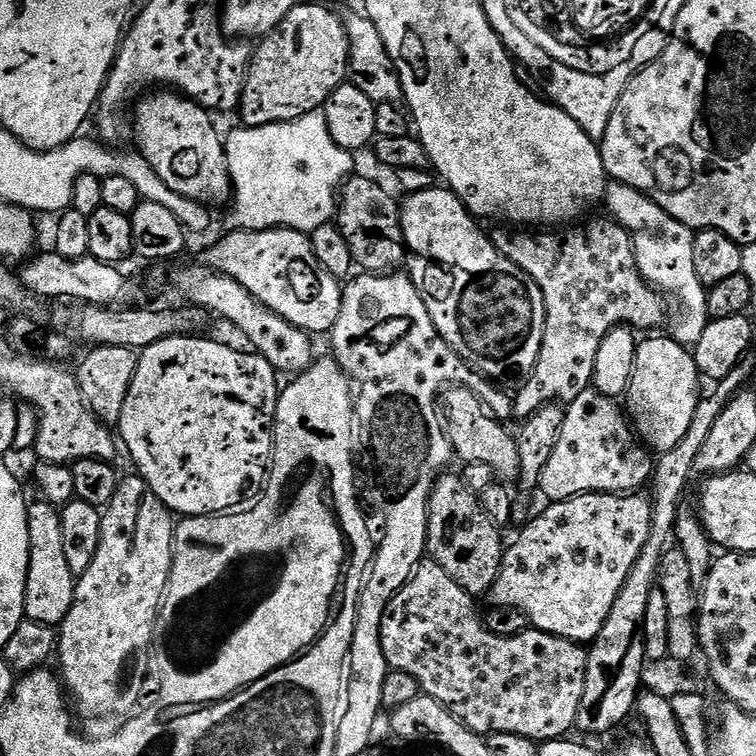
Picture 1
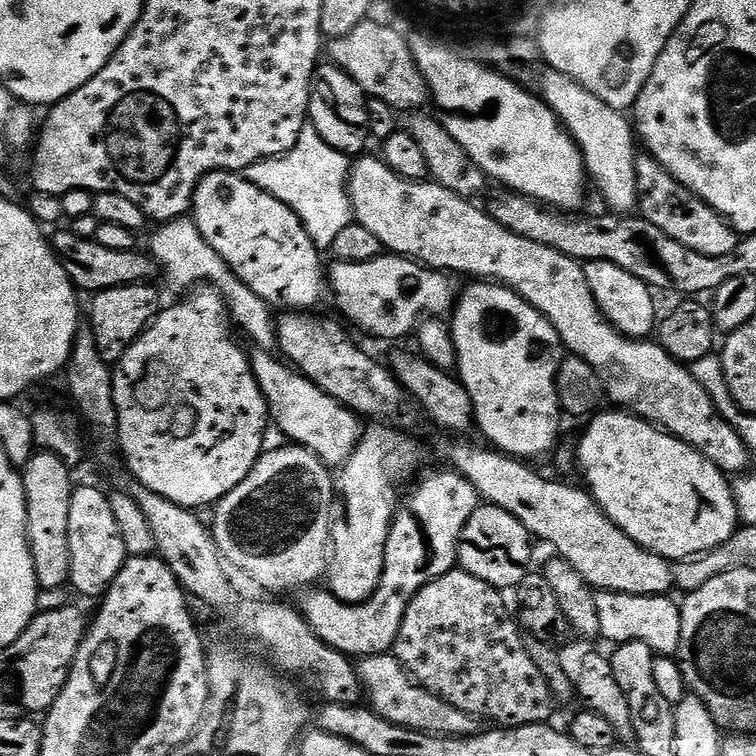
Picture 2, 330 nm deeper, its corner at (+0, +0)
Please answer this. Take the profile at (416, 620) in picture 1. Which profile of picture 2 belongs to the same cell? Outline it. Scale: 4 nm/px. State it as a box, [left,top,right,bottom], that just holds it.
[394,570,553,728]

